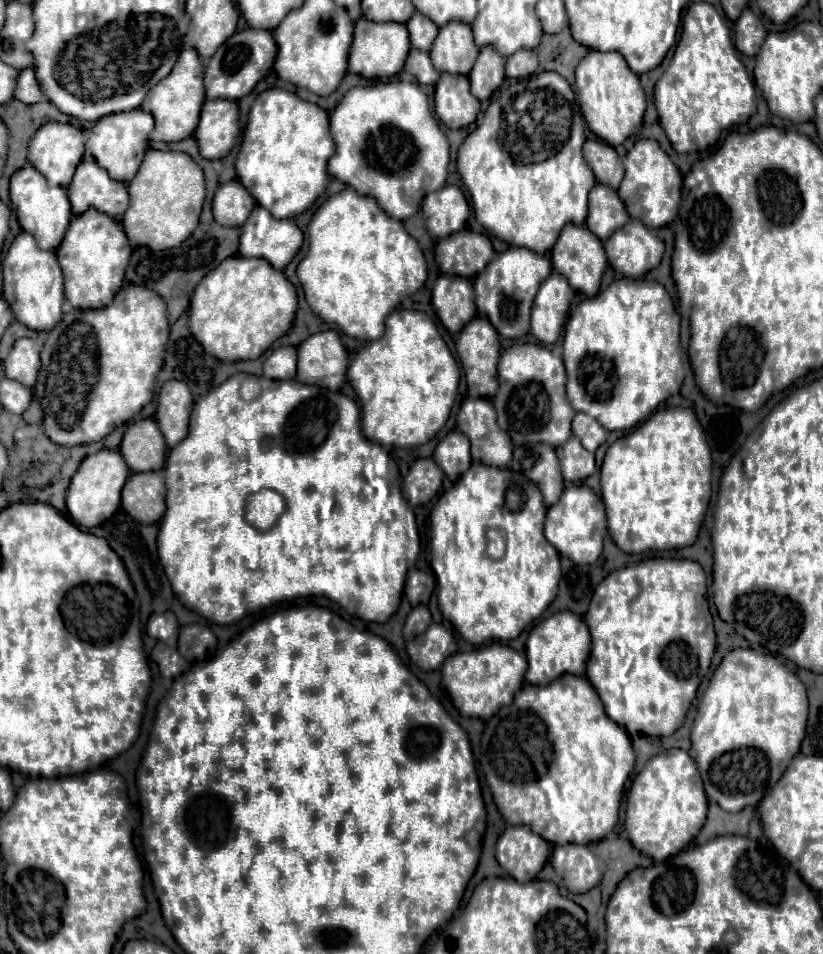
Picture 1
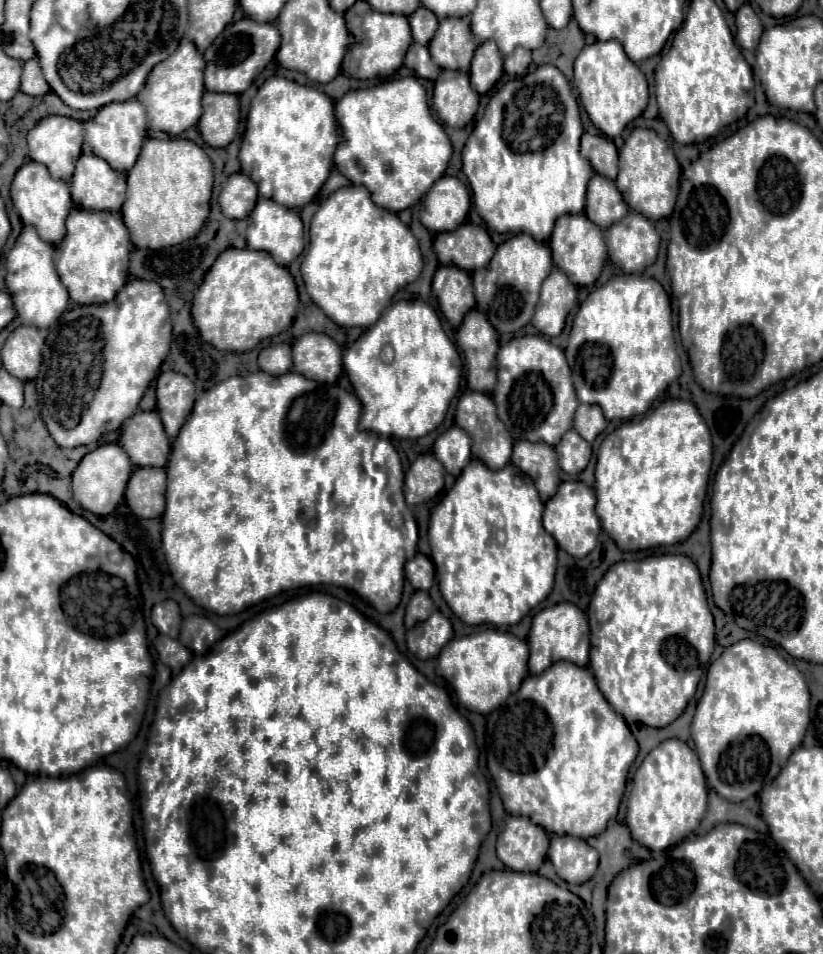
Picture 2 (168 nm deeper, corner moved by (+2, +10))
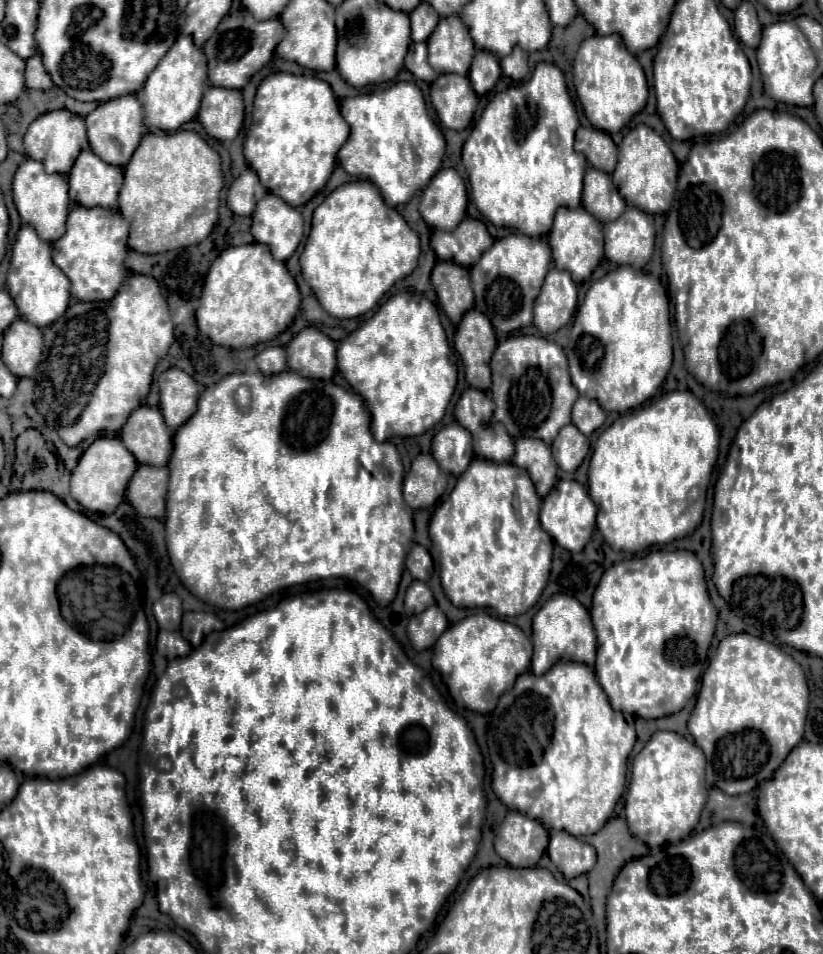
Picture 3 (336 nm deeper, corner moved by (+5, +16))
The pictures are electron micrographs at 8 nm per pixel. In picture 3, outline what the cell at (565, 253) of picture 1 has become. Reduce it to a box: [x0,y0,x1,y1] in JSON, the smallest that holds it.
[549,206,603,284]

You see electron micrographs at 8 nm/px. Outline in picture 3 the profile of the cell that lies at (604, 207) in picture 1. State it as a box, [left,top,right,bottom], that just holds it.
[583,168,625,222]

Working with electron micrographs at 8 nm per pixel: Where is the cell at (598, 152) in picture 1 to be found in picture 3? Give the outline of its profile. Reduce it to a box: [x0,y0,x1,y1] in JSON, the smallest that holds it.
[575,128,617,172]

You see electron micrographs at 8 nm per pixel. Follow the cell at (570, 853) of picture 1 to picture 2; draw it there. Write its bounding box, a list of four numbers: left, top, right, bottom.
[548,836,598,884]

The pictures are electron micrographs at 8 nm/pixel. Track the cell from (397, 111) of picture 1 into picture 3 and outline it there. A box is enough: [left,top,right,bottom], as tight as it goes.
[337,82,445,206]

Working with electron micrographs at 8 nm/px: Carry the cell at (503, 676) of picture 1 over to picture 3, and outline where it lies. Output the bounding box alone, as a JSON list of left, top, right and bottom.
[433,612,533,712]

